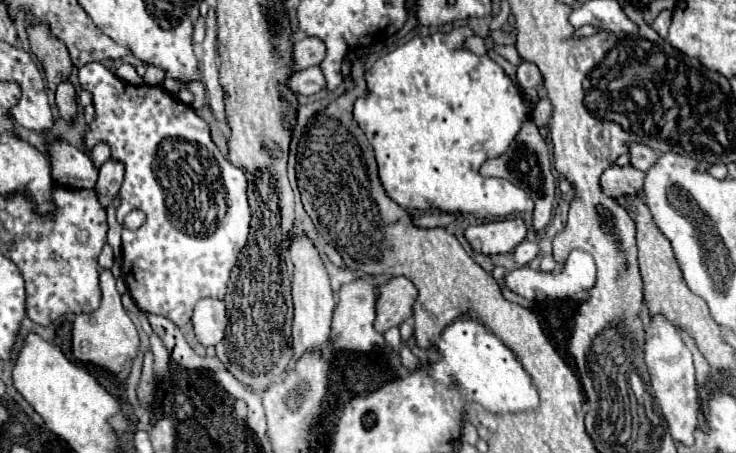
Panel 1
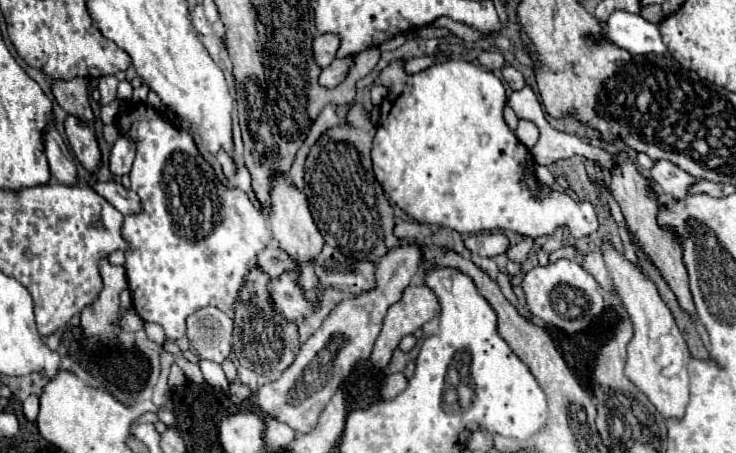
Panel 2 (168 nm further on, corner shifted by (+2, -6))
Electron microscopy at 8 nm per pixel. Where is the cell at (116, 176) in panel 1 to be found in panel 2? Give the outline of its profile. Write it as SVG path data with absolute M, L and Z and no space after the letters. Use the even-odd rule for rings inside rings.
M120 137L112 145L110 171L114 173L116 179L120 179L122 175L128 175L130 173L132 161L134 161L134 141L126 141L126 137Z

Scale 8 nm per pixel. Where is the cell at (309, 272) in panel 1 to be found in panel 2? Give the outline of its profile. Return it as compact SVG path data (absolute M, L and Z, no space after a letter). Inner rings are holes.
M276 173L274 181L272 181L272 191L270 191L270 227L272 227L272 237L278 241L278 247L290 255L290 259L298 265L298 287L304 291L304 297L310 303L316 303L322 285L314 273L314 257L318 257L318 253L324 247L324 237L320 235L318 227L314 225L314 219L310 215L306 197L280 173Z

